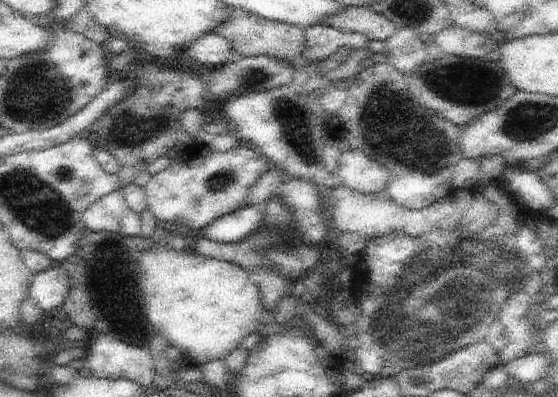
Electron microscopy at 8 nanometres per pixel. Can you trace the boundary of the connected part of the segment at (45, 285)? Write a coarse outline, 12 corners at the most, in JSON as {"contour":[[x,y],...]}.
{"contour":[[62,265],[33,275],[30,298],[42,310],[62,306],[70,279]]}

